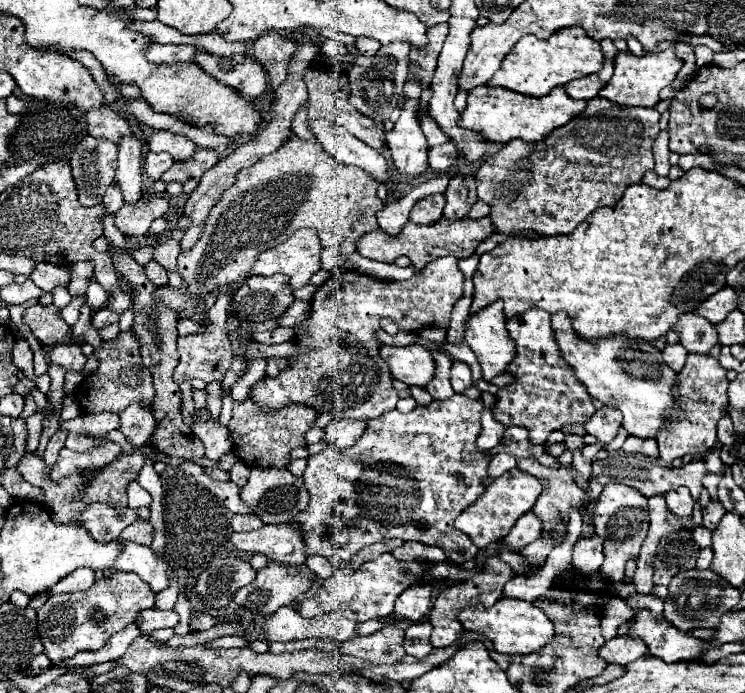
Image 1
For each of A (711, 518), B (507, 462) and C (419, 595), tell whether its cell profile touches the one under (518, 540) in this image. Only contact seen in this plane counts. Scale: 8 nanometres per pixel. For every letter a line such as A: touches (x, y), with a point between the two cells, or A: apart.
A: apart
B: apart
C: apart

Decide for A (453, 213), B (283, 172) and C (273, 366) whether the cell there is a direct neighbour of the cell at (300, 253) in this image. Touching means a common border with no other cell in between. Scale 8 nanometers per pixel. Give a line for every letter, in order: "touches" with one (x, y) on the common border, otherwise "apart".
A: apart
B: touches (310, 227)
C: apart

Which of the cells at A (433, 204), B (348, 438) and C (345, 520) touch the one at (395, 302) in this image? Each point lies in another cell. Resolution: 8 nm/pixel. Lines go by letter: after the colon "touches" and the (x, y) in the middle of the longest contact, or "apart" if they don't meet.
A: apart
B: touches (353, 418)
C: touches (381, 415)

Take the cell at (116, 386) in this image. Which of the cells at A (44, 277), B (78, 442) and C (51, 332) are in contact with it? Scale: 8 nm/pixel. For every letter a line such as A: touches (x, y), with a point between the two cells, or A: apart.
A: apart
B: apart
C: apart

